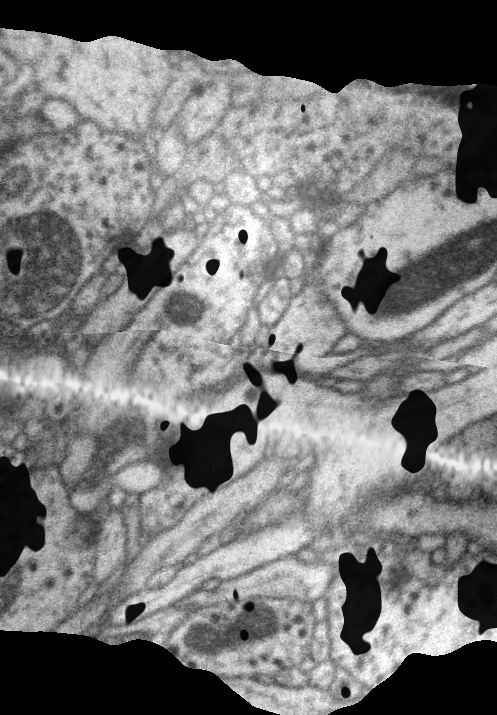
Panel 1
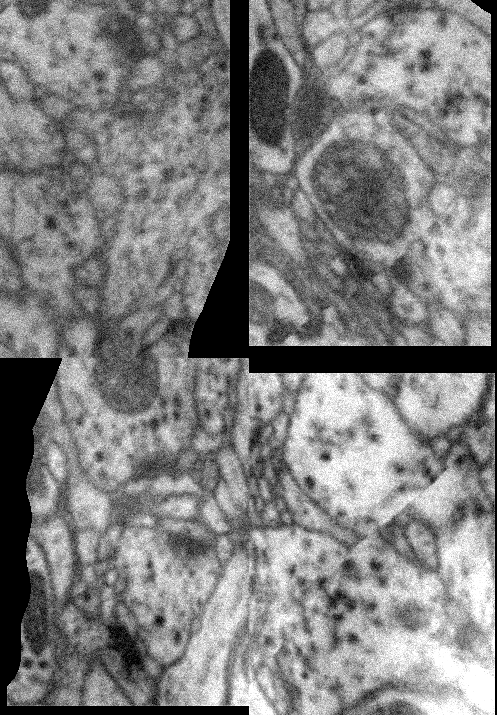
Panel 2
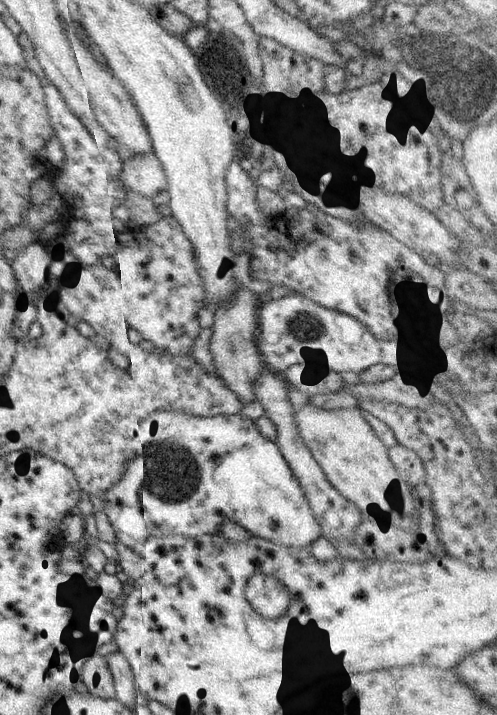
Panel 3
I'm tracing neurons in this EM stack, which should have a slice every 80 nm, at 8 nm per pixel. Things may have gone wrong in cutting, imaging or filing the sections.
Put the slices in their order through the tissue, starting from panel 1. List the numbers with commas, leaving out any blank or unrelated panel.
1, 2, 3

